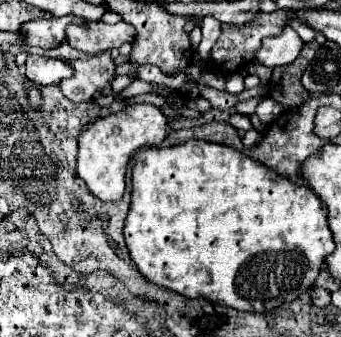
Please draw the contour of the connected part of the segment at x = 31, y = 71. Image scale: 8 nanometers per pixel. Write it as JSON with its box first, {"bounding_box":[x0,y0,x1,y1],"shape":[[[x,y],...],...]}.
{"bounding_box":[24,55,74,85],"shape":[[[30,55],[24,67],[24,75],[36,85],[58,85],[62,79],[72,77],[74,69],[64,59],[46,59],[40,55]]]}

